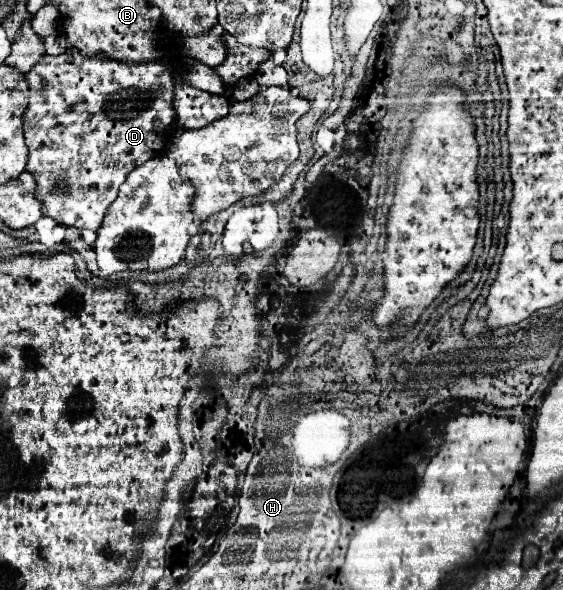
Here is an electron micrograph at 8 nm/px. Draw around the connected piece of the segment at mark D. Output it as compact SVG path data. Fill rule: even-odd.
M66 50L60 56L44 56L30 72L30 104L24 112L24 138L28 148L28 164L26 172L30 172L36 180L34 198L42 202L42 214L48 218L54 218L62 226L76 226L76 228L90 228L96 232L100 228L100 220L104 220L104 212L108 210L108 204L114 200L114 192L120 188L120 184L126 180L126 174L132 172L136 166L144 164L152 156L162 156L168 148L168 144L174 138L174 130L170 126L176 122L176 112L172 108L172 72L160 64L160 62L148 62L148 64L120 64L118 60L88 60L88 56L80 56L76 50Z

